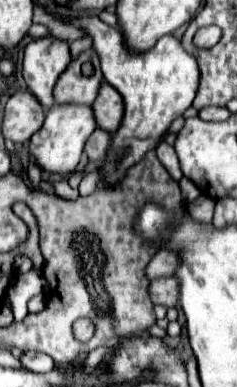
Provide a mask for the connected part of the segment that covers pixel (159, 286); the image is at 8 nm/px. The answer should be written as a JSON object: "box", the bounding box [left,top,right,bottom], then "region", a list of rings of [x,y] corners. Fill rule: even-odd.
{"box":[150,275,178,307],"region":[[[174,275],[154,279],[150,283],[150,297],[154,303],[176,307],[178,305],[178,279]]]}

